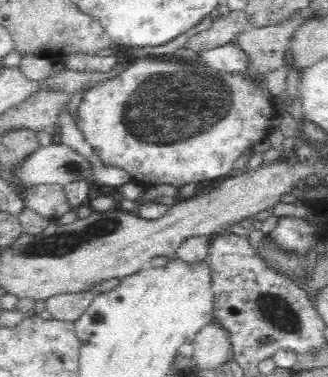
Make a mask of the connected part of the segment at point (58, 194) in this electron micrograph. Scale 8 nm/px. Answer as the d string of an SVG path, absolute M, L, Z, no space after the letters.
M35 186L24 190L23 197L27 208L50 221L54 221L72 210L66 200L63 186Z

